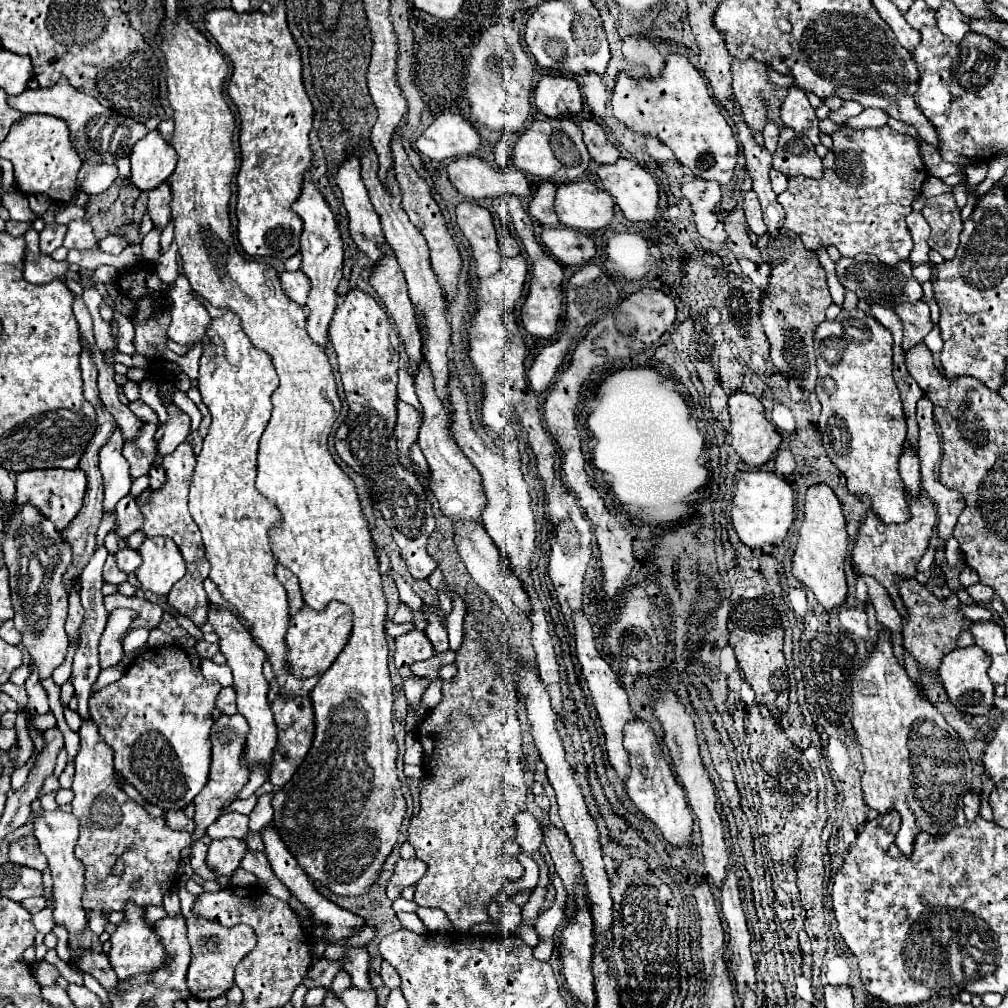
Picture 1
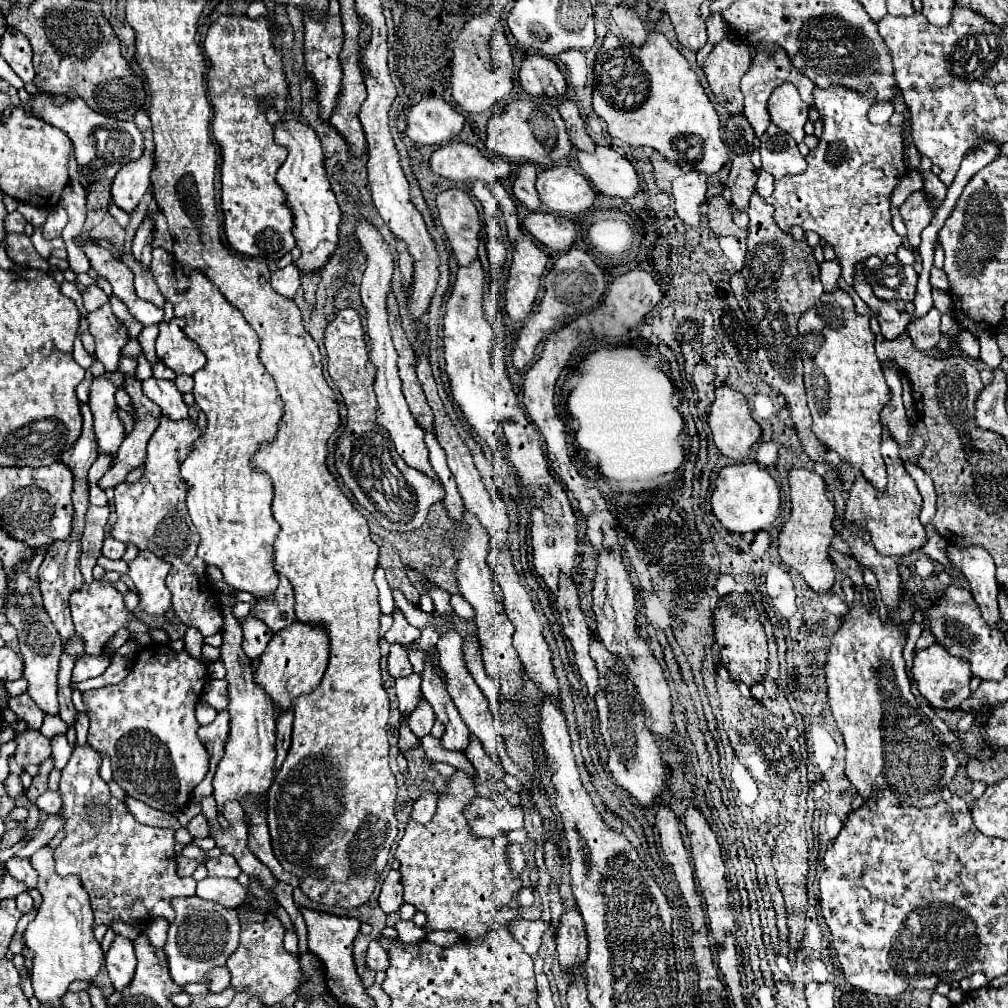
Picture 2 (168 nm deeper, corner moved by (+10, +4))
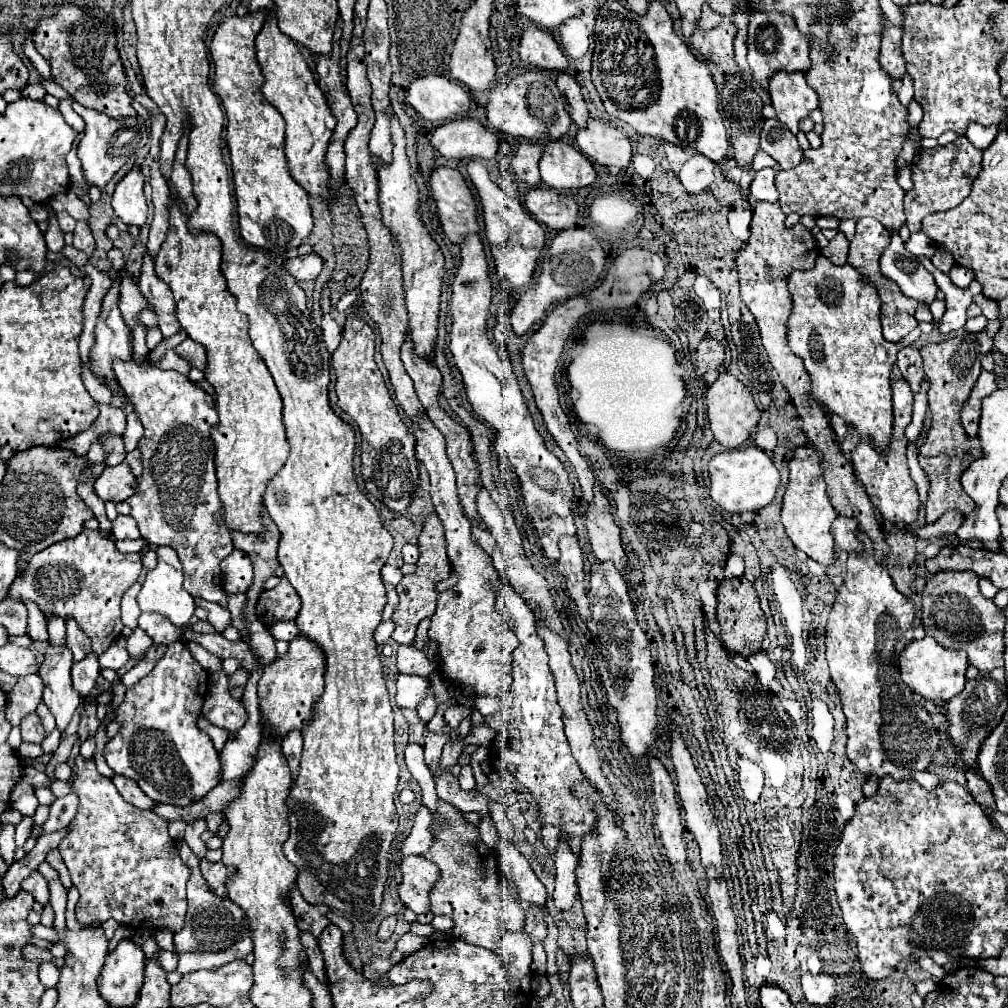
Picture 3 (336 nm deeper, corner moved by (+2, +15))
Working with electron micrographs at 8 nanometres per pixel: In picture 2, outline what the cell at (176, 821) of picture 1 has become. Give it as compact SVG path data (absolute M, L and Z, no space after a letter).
M128 799L126 801L130 813L144 825L150 825L150 827L172 827L172 829L180 829L180 821L176 819L176 815L168 815L168 813L162 813L162 811L156 811L144 803L138 803L134 799Z

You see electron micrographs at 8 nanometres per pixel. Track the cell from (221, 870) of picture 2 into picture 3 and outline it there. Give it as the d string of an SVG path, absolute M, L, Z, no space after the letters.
M202 858L200 870L202 870L202 876L204 876L204 880L208 882L210 890L212 890L216 896L220 896L220 898L226 896L226 886L224 886L224 882L226 882L226 876L230 876L230 872L226 872L226 868L222 868L222 862L212 864L212 862L208 862L206 858Z

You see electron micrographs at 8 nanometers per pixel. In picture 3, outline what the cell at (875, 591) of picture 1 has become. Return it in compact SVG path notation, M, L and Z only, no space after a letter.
M836 516L836 520L832 522L832 536L836 540L836 544L842 548L842 550L860 550L862 544L860 540L856 538L856 532L858 526L856 526L856 520L854 518L846 518L846 516Z

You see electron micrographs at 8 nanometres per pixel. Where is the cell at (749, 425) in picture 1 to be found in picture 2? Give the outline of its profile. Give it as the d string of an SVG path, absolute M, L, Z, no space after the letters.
M718 387L716 389L716 399L714 399L712 407L710 407L708 425L712 429L712 439L714 439L716 447L720 449L720 453L726 455L726 457L732 457L736 461L746 459L750 455L752 445L762 435L760 425L750 415L750 407L746 403L746 397L740 391L734 391L730 387Z

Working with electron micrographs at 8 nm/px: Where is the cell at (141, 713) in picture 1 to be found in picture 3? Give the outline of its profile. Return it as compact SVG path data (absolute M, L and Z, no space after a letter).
M184 642L168 644L166 654L158 660L154 670L130 688L120 704L116 716L122 720L120 732L106 744L106 764L120 776L132 778L142 792L154 802L172 806L190 806L202 800L220 782L220 758L208 734L200 732L198 716L202 714L202 702L208 690L208 672L192 658Z

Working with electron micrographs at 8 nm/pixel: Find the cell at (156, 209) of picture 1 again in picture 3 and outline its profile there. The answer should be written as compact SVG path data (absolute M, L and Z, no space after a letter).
M148 254L144 256L138 288L148 302L148 310L152 310L158 316L158 328L162 330L164 338L170 338L170 334L182 332L182 326L176 318L176 304L174 304L174 298L170 296L170 288L166 288L166 284L158 280L154 272L154 260Z

